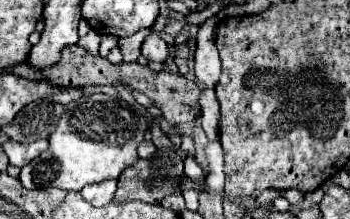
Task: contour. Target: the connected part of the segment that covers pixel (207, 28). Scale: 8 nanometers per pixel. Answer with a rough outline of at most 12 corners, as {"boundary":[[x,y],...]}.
{"boundary":[[217,17],[197,33],[195,77],[215,87],[221,61],[215,47]]}

